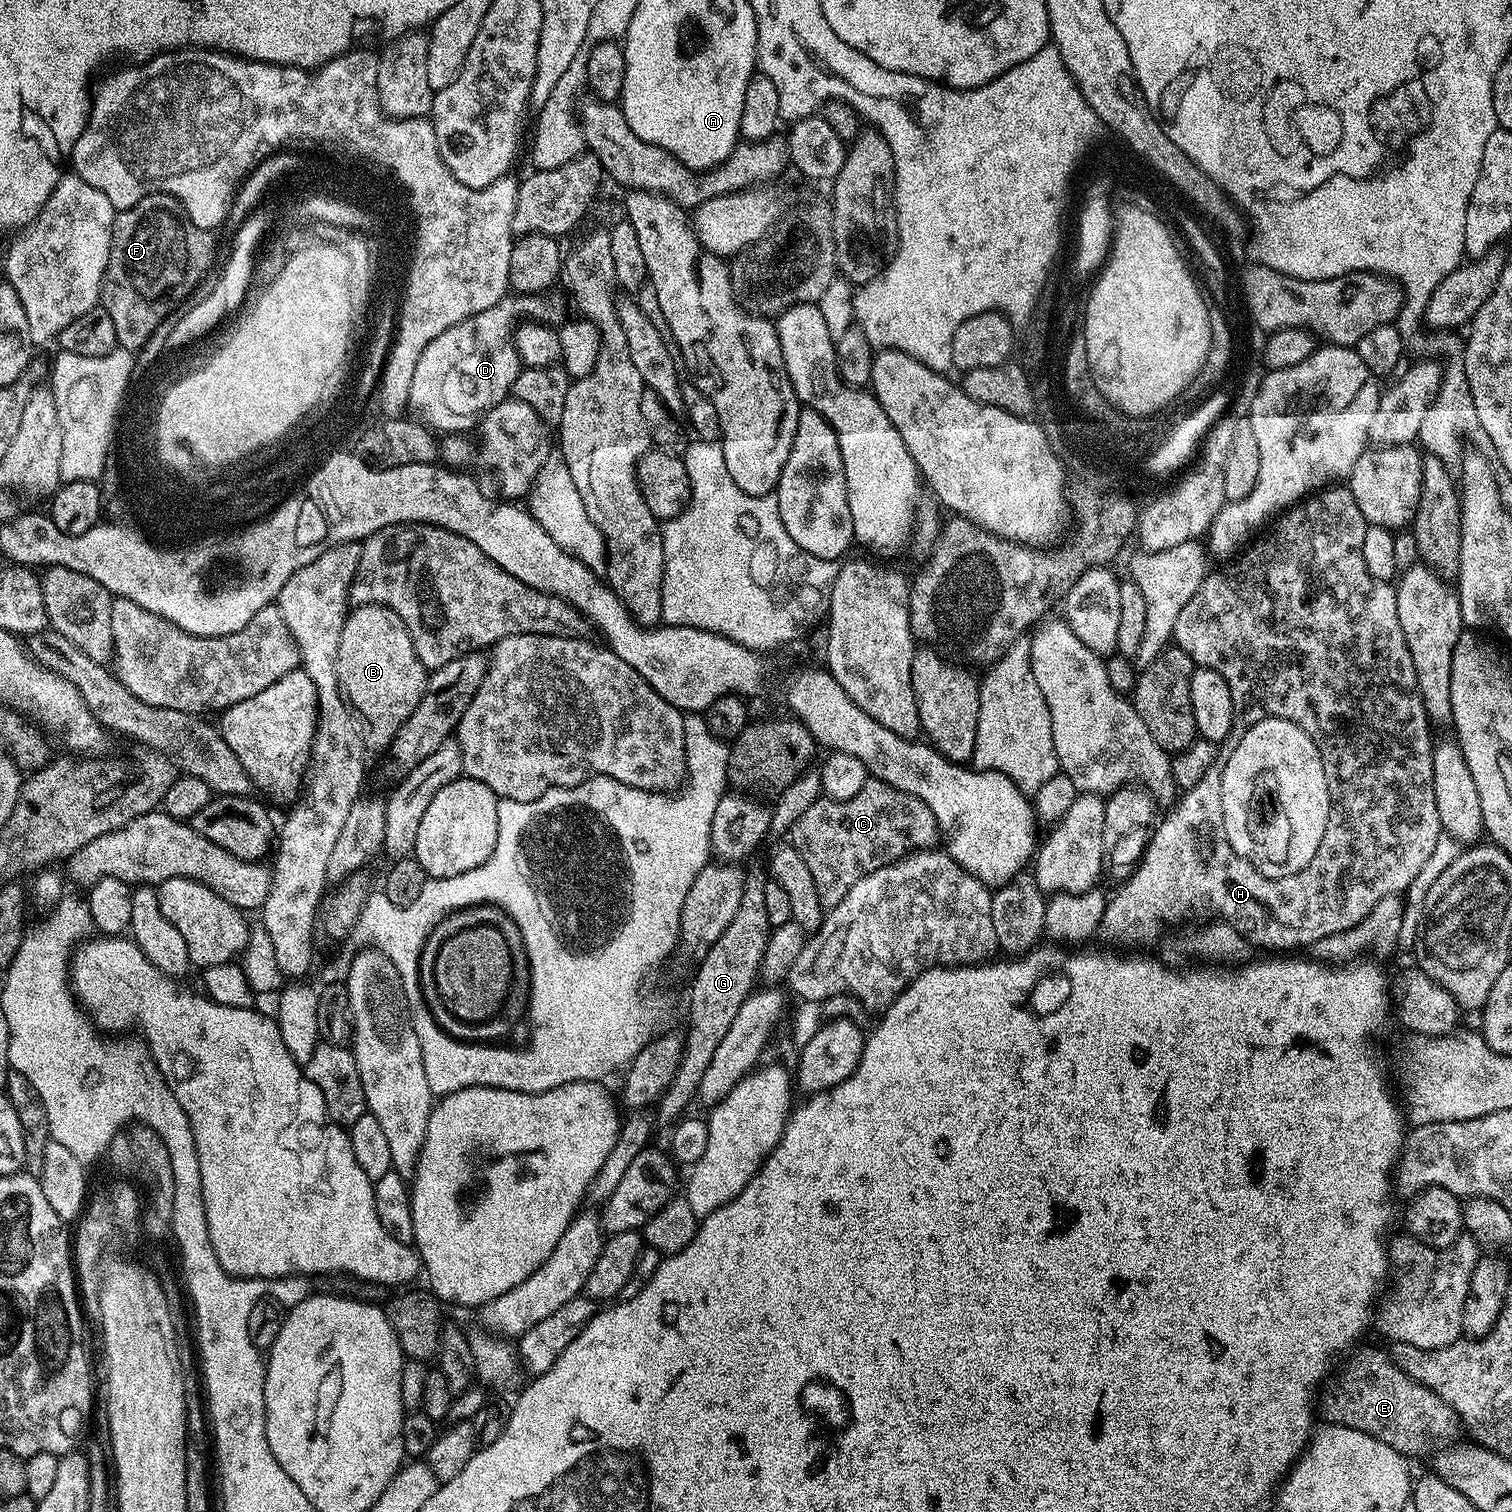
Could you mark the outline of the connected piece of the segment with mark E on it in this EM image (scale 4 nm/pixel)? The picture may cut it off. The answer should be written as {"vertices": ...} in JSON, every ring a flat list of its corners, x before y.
{"vertices":[[1364,1348,1361,1352,1351,1353,1352,1361,1344,1368,1340,1381,1328,1392,1324,1400,1324,1408,1328,1411,1328,1420,1347,1428,1357,1428,1390,1446,1405,1458,1424,1456,1443,1450,1453,1442,1461,1439,1462,1425,1460,1415,1455,1412,1438,1394,1434,1394,1426,1386,1422,1386,1414,1378,1410,1378,1396,1363,1391,1355,1379,1352,1376,1348]]}

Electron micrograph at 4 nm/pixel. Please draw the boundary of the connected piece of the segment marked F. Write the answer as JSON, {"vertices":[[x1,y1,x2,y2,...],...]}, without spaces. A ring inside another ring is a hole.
{"vertices":[[143,196,133,208,117,215,100,304,114,321,119,347,139,353,160,324,196,291,214,264,216,244,212,236,209,229,189,222,173,196]]}

